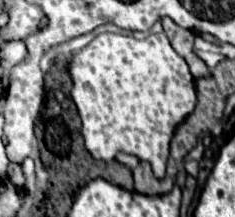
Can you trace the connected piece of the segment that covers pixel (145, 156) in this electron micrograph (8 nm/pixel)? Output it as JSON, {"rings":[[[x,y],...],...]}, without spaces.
{"rings":[[[101,34],[93,38],[83,50],[71,56],[69,74],[73,80],[71,98],[79,110],[83,122],[85,146],[93,158],[109,162],[115,154],[125,152],[133,154],[139,160],[151,164],[157,180],[165,176],[165,164],[169,158],[169,144],[177,126],[193,112],[195,108],[195,78],[189,72],[185,60],[173,50],[165,34],[149,34],[143,40],[123,34]]]}

